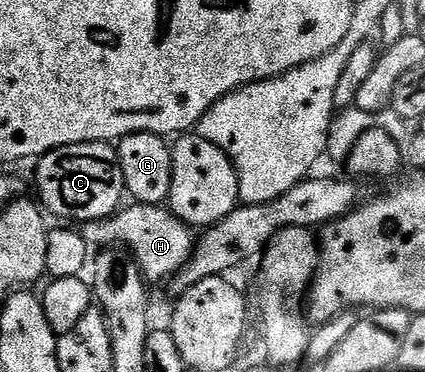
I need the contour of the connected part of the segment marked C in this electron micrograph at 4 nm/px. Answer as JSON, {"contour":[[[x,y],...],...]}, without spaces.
{"contour":[[[86,142],[62,146],[39,157],[36,164],[36,192],[45,213],[57,216],[60,222],[101,220],[113,216],[125,199],[122,166],[115,147],[108,142]]]}

